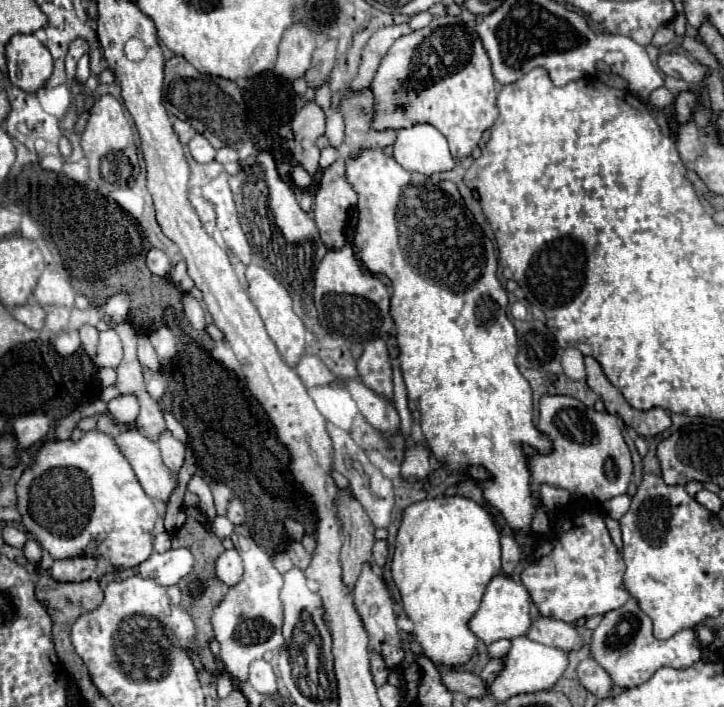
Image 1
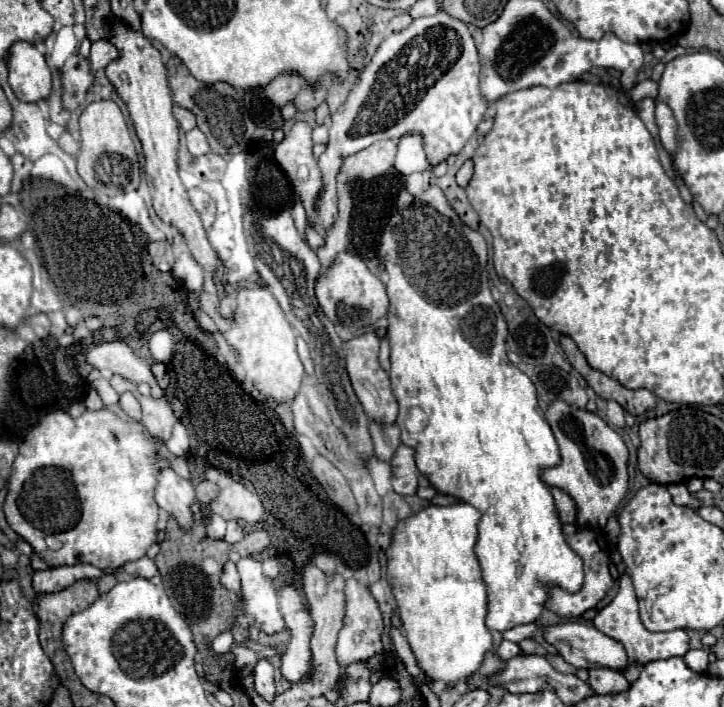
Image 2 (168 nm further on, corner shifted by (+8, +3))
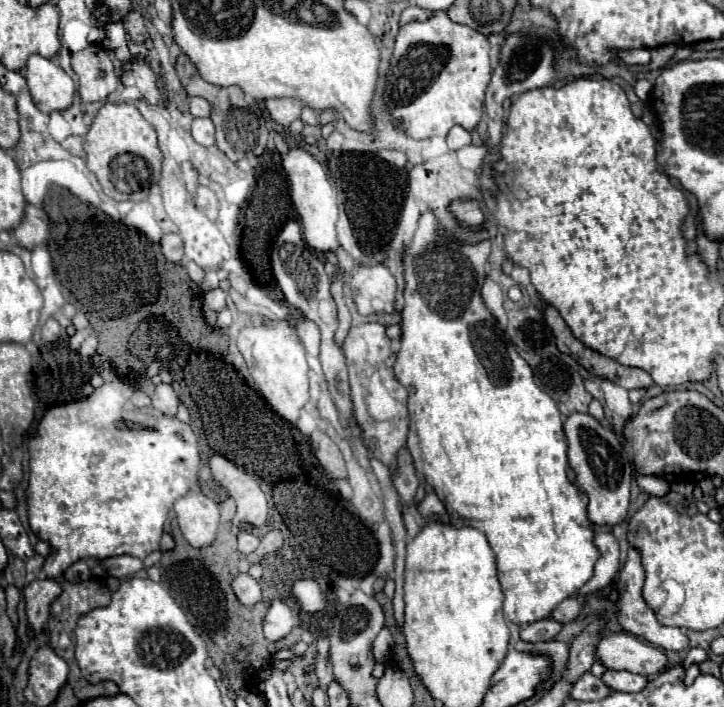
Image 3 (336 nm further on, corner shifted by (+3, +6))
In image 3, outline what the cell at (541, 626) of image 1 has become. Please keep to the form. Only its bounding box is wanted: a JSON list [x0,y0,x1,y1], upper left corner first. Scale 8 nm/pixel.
[596,633,668,677]

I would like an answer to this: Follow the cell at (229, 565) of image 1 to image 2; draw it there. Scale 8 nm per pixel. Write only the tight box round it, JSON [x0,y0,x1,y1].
[221,560,239,592]

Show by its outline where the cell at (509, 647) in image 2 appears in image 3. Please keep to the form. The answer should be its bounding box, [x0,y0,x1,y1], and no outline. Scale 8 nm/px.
[520,619,562,641]

